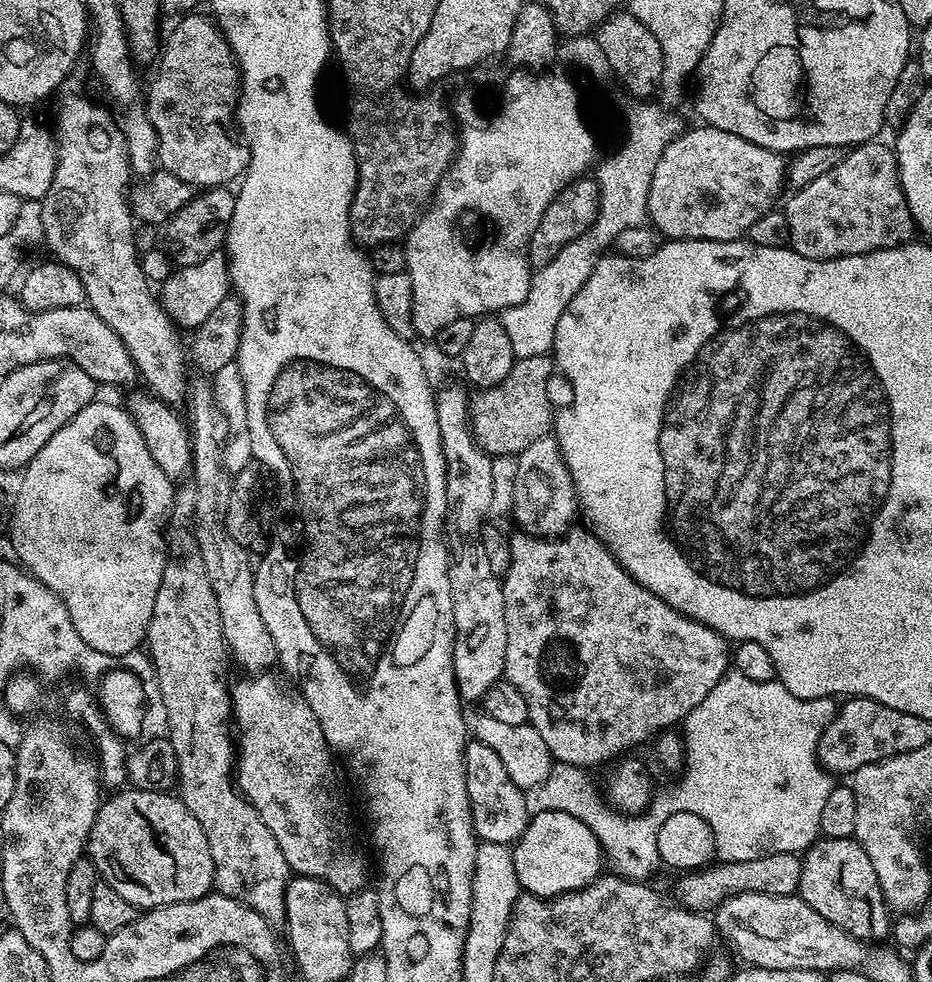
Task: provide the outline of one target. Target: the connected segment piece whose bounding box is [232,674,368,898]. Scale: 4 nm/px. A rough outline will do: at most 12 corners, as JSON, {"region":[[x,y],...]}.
{"region":[[272,674],[232,692],[234,783],[296,876],[368,868],[333,749]]}

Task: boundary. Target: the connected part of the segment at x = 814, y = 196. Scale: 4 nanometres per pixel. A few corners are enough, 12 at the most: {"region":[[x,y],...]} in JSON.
{"region":[[855,145],[791,193],[788,244],[837,260],[913,239],[896,153]]}

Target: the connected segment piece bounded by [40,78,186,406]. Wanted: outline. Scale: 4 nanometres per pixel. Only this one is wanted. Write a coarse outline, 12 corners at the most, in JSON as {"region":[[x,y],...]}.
{"region":[[65,79],[43,243],[169,406],[176,330],[132,257],[109,109]]}

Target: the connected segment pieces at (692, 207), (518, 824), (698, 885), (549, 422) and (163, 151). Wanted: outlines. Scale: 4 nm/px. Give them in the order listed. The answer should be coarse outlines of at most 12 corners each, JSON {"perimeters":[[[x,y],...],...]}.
{"perimeters":[[[721,128],[666,146],[648,220],[739,240],[773,211],[786,156]],[[464,747],[472,827],[485,844],[515,845],[530,813],[502,758]],[[794,852],[688,870],[679,907],[711,913],[743,892],[794,896],[802,860]],[[547,355],[517,359],[473,391],[470,427],[493,458],[519,457],[553,427]],[[181,15],[146,103],[159,167],[207,190],[248,166],[236,58]]]}

